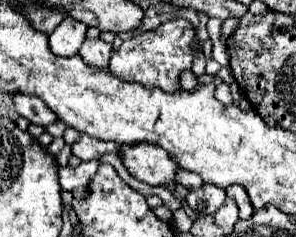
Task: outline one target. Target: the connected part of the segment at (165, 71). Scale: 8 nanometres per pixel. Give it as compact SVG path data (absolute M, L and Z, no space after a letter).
M182 18L170 20L152 32L144 32L130 40L124 40L122 46L112 52L108 70L114 76L128 82L140 82L144 86L152 86L152 88L158 86L166 92L176 92L180 90L180 84L178 84L180 72L192 66L192 58L194 58L192 44L196 42L198 42L196 32L192 30L188 20L182 20Z

